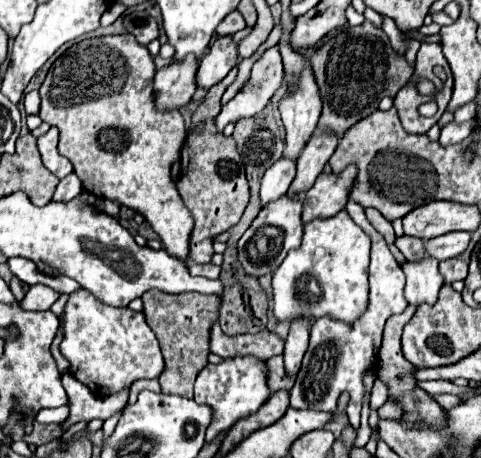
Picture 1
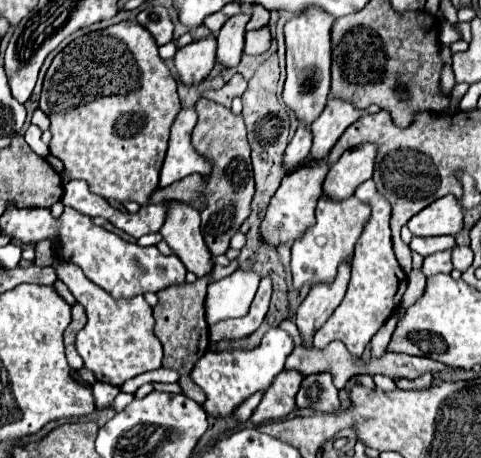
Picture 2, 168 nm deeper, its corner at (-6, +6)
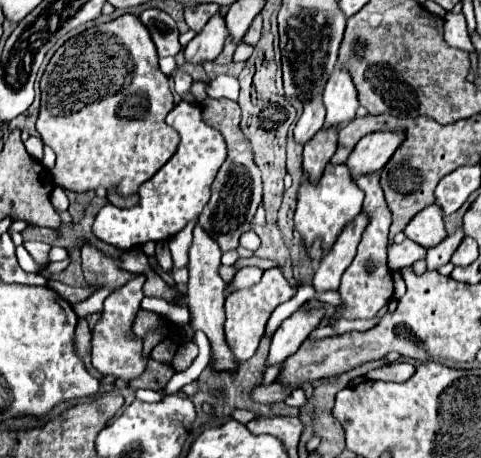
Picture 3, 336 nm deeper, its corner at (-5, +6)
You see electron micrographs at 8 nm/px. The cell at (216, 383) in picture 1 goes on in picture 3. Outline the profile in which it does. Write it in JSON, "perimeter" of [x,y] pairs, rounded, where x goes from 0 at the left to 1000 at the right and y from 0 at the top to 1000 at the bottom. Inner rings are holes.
{"perimeter":[[[622,672],[613,686],[588,699],[588,707],[568,729],[559,777],[551,786],[551,803],[584,795],[593,790],[593,782],[617,769],[622,755],[638,742],[642,725],[663,707],[667,694],[672,694],[667,672],[642,672],[642,677]]]}

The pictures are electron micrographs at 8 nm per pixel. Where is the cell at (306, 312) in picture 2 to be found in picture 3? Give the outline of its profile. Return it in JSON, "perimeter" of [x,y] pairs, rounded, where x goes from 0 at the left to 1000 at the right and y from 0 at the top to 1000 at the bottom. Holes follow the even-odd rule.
{"perimeter":[[[746,467],[705,511],[688,550],[667,563],[667,572],[659,581],[659,594],[655,594],[655,607],[651,607],[651,629],[659,638],[680,638],[680,633],[696,638],[705,629],[717,585],[726,585],[726,576],[738,563],[742,533],[751,524],[751,511],[755,511],[759,493],[763,493],[763,472]]]}

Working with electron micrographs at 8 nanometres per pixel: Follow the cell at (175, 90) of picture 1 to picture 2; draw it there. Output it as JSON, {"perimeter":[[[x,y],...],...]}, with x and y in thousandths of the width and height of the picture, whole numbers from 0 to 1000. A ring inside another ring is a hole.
{"perimeter":[[[437,74],[432,83],[395,92],[391,100],[378,100],[366,114],[362,140],[387,188],[412,183],[416,175],[424,175],[437,162],[437,153],[449,135],[449,100],[453,100],[449,79]]]}

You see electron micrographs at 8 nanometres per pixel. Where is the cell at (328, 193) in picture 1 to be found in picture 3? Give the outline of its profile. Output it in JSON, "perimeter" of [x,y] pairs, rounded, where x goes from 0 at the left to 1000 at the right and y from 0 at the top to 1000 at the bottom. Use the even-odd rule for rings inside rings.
{"perimeter":[[[775,288],[742,310],[734,332],[726,336],[717,362],[730,384],[742,389],[751,380],[788,376],[792,362],[817,341],[825,319],[838,306],[838,288]]]}

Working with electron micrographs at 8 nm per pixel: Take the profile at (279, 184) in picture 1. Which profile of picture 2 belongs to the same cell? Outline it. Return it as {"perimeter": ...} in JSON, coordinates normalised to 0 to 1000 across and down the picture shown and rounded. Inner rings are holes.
{"perimeter":[[[620,275],[607,310],[599,314],[595,323],[595,336],[590,336],[590,362],[595,371],[611,371],[620,367],[644,336],[644,319],[649,319],[649,301],[644,301],[644,275]]]}

